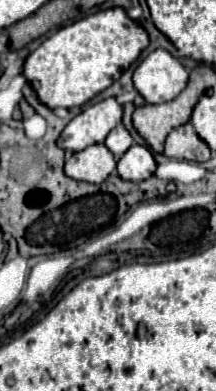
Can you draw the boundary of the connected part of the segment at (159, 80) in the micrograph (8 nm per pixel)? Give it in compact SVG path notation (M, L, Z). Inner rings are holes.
M155 49L137 65L133 81L147 103L165 103L185 89L189 73L169 51Z

